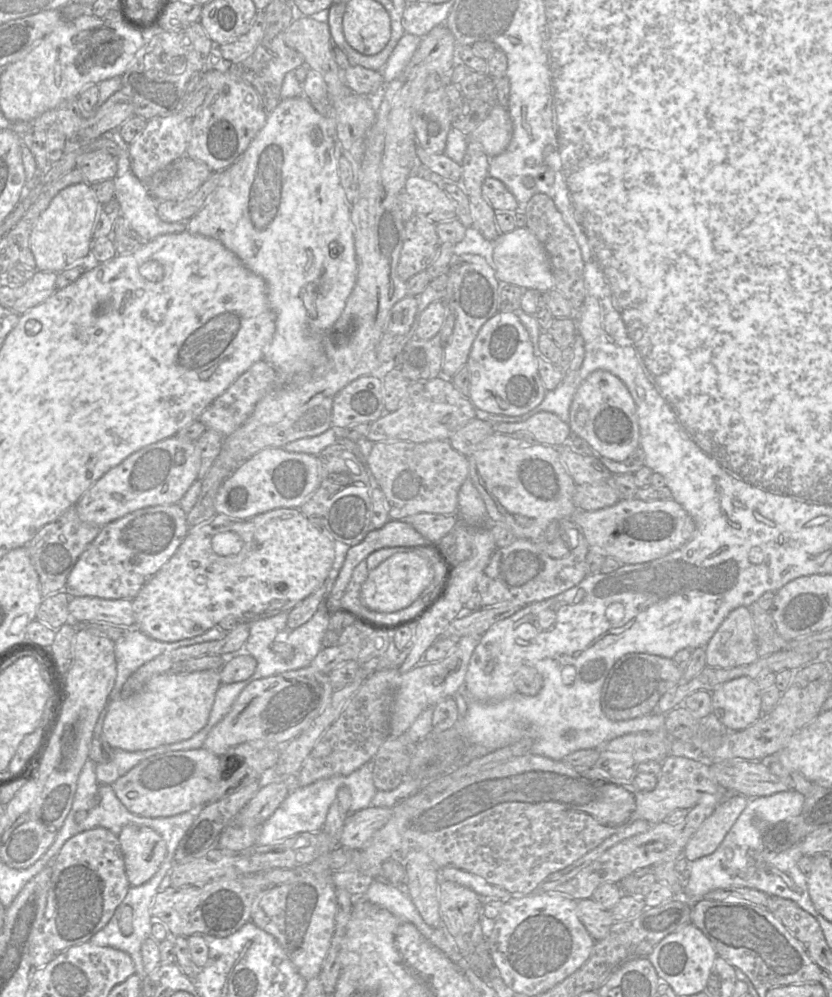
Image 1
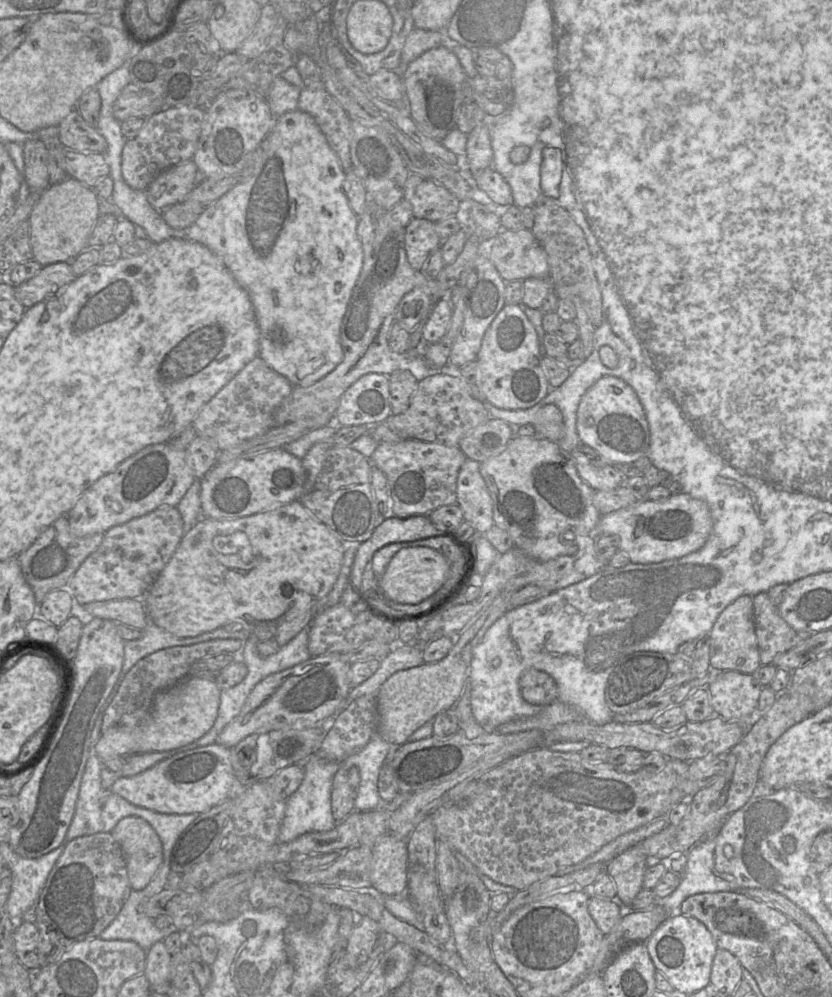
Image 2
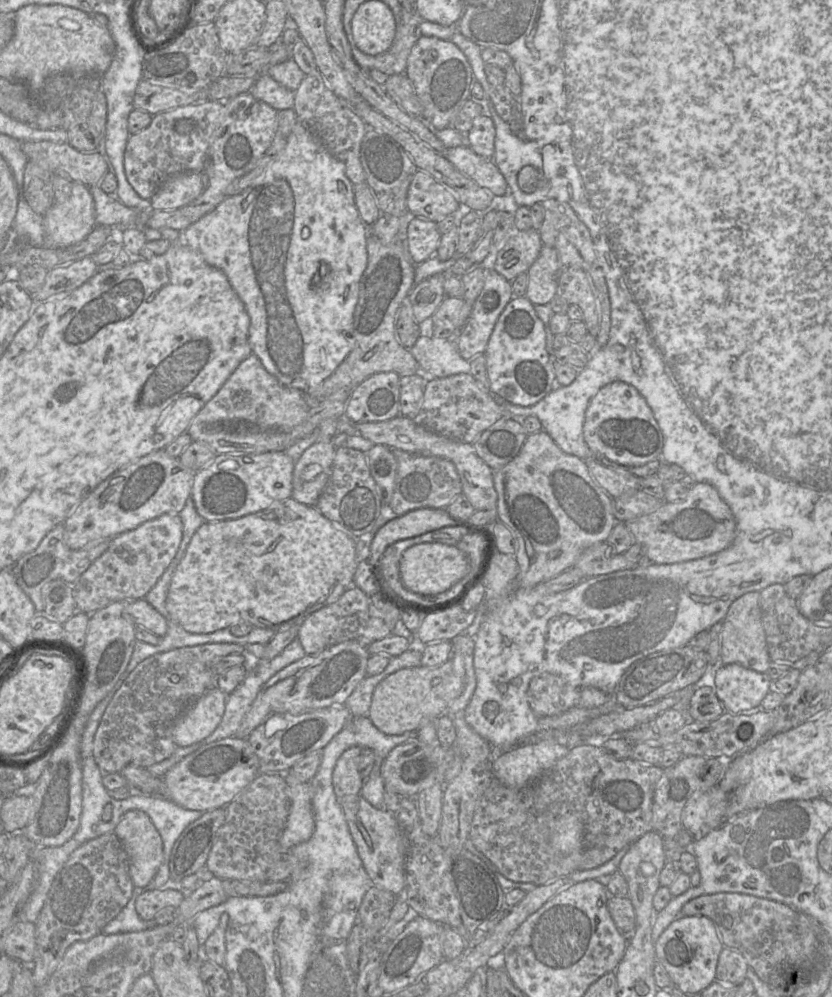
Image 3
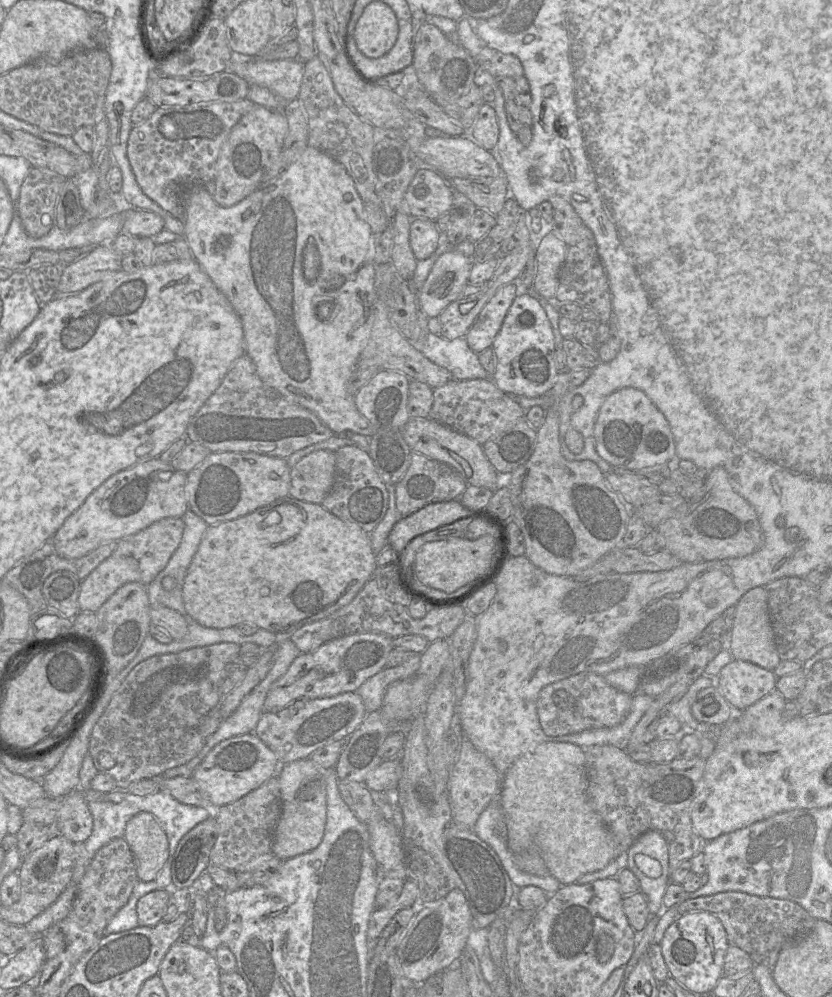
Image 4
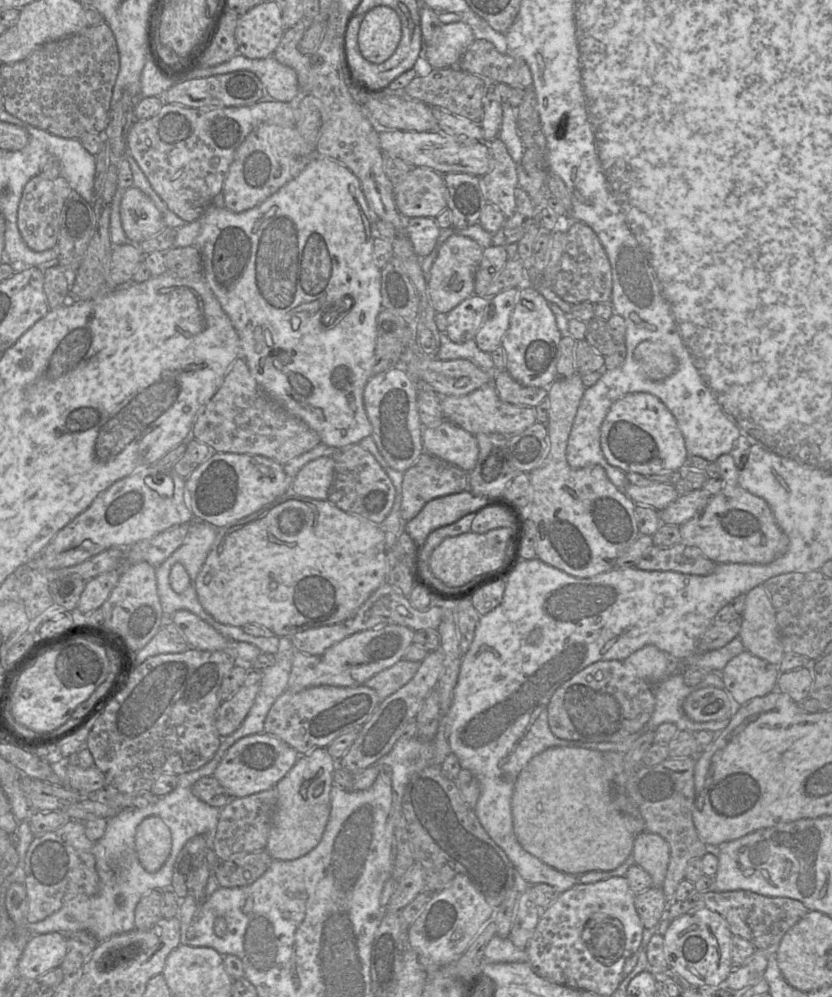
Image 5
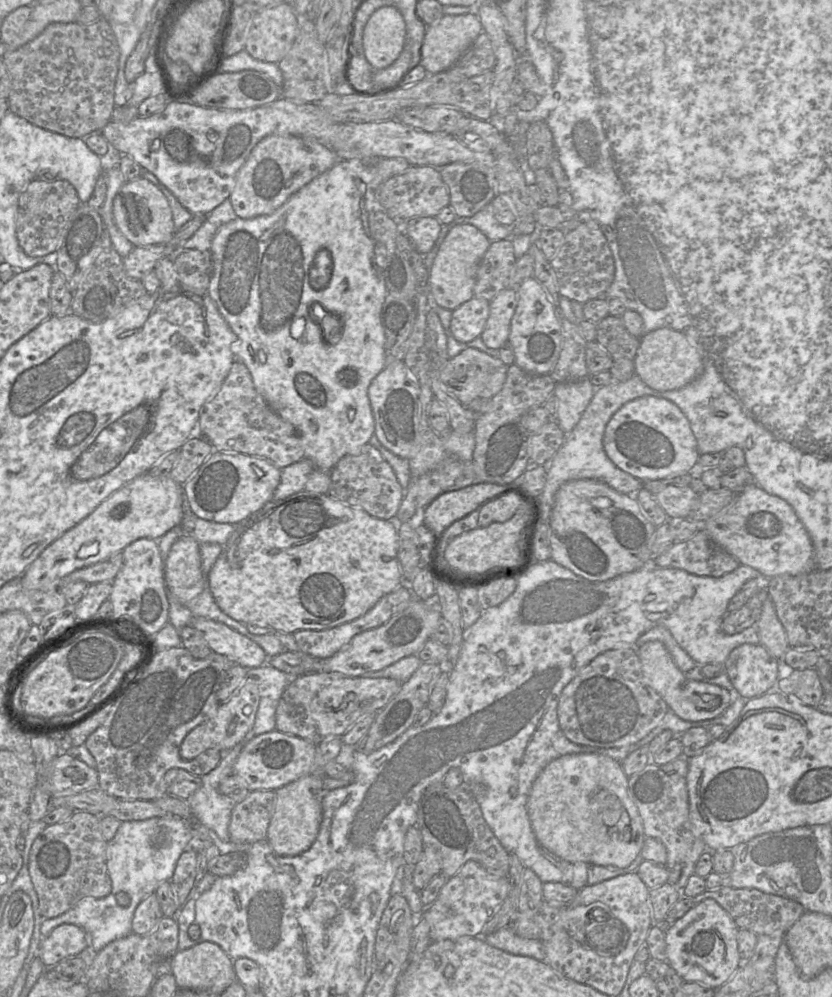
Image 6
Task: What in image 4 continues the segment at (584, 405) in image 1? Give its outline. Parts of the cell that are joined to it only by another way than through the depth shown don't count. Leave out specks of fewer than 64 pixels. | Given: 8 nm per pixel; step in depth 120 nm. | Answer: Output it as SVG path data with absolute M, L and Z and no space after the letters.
M633 387L620 388L605 398L595 420L594 439L597 453L612 468L640 470L677 458L665 416L642 390Z

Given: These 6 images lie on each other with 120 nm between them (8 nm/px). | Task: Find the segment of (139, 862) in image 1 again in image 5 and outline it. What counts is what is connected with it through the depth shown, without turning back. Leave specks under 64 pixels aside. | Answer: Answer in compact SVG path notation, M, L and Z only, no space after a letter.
M160 817L145 818L136 828L135 847L142 867L147 872L157 872L172 849L170 829Z

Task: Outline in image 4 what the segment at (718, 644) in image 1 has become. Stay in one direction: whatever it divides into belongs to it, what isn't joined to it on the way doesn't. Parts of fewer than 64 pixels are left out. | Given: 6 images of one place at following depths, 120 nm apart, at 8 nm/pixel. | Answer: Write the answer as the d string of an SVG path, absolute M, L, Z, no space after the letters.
M758 586L750 589L736 604L730 651L734 659L748 661L771 671L781 661L774 641L774 632L768 609L768 595L765 587Z

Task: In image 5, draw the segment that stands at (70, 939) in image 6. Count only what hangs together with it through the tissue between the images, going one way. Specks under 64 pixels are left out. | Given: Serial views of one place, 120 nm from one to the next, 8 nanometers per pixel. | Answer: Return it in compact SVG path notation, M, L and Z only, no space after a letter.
M60 932L33 935L27 941L17 964L19 979L34 980L60 967L67 953L67 937Z

